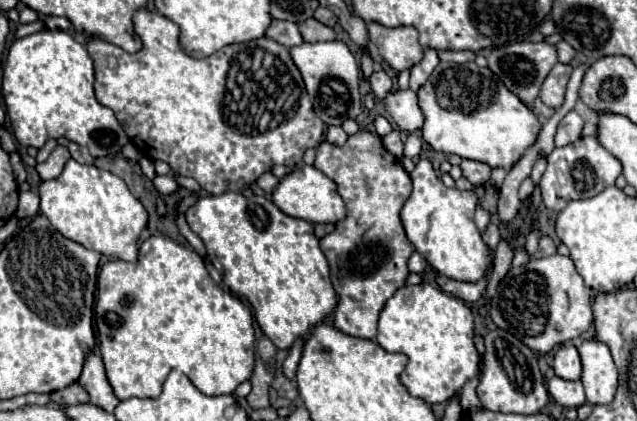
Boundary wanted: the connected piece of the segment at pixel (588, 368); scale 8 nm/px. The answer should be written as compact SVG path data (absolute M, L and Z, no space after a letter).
M583 341L579 347L585 387L589 405L609 405L617 391L617 367L611 359L607 345L597 341Z

